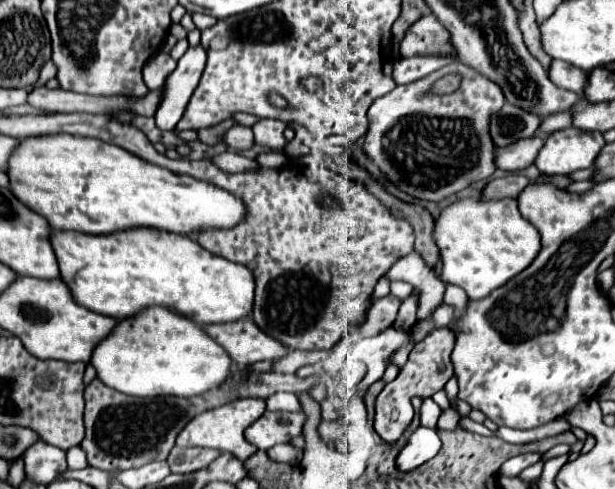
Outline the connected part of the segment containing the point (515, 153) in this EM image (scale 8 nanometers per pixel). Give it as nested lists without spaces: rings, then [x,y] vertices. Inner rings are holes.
[[[531,136],[517,140],[515,144],[497,148],[497,168],[501,170],[523,170],[529,168],[535,162],[535,156],[539,154],[539,148],[543,146],[543,138]]]

